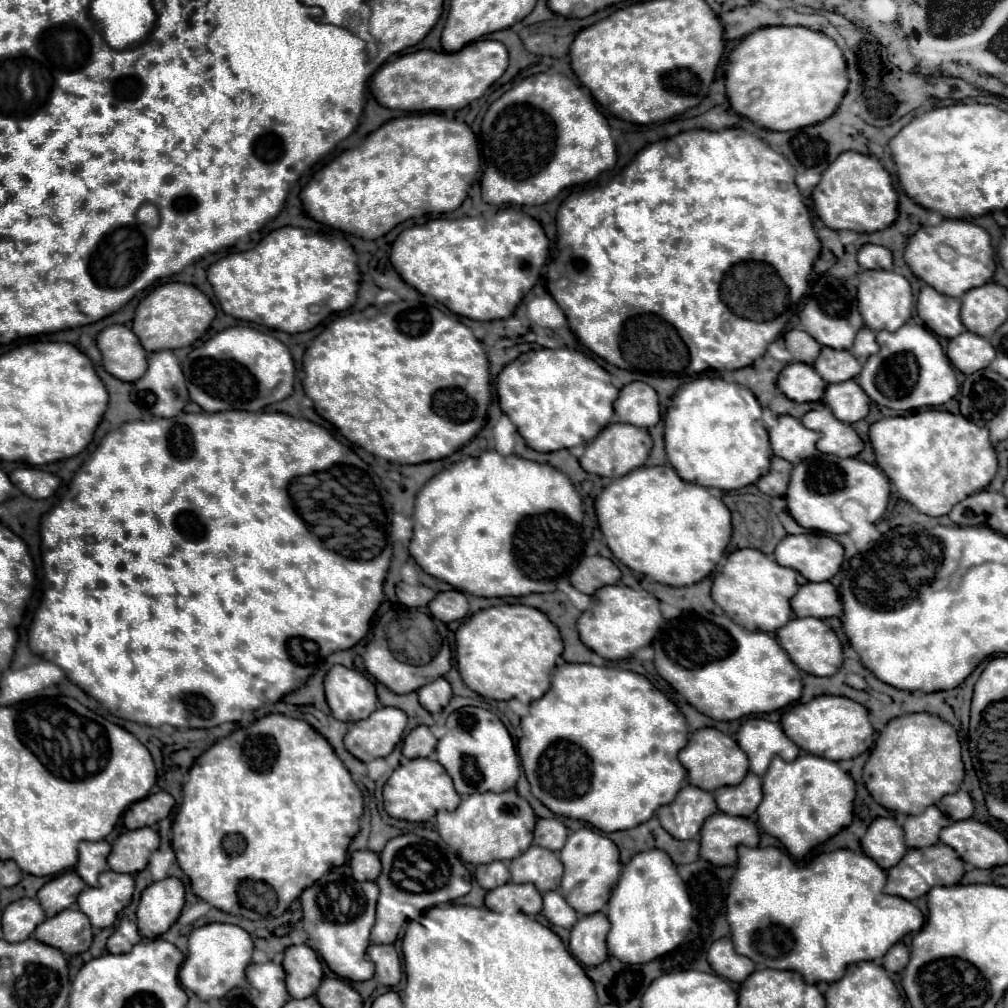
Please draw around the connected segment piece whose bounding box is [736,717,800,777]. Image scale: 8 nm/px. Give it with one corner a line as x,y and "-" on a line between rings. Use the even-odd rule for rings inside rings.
758,717
746,719
740,725
736,741
750,759
750,771
760,777
768,771
770,759
774,755
780,755
786,761
794,761
800,753
800,749
784,735
780,725

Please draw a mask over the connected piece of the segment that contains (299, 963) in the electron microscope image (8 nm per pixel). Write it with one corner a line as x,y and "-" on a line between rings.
294,945
284,951
286,987
294,999
304,999
316,993
322,981
322,963
308,945

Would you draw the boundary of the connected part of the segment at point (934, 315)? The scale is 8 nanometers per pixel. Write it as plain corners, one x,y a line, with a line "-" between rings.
926,285
918,295
916,309
924,325
940,337
952,339
954,335
966,331
966,327
960,321
960,299
942,295

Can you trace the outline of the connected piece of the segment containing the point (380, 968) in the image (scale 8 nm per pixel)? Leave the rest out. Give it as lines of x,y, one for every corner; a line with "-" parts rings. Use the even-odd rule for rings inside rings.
372,943
368,947
368,957
376,965
376,975
374,979
382,985
398,985
402,979
402,967
400,967
400,957
394,949
394,945
376,945

